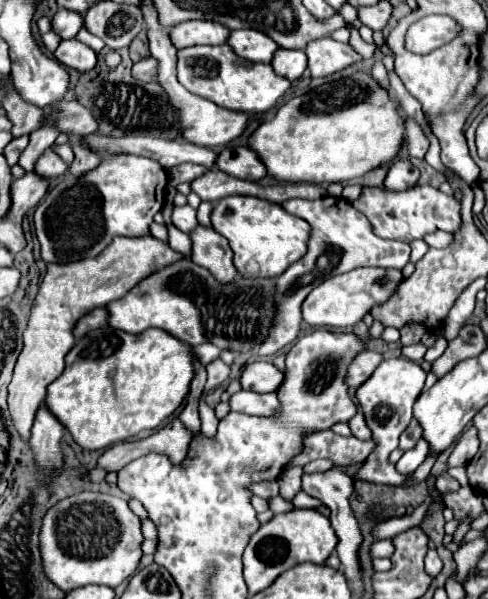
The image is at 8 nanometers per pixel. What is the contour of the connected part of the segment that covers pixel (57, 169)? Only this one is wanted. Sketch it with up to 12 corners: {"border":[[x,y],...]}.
{"border":[[47,148],[35,164],[39,176],[59,178],[67,164]]}

